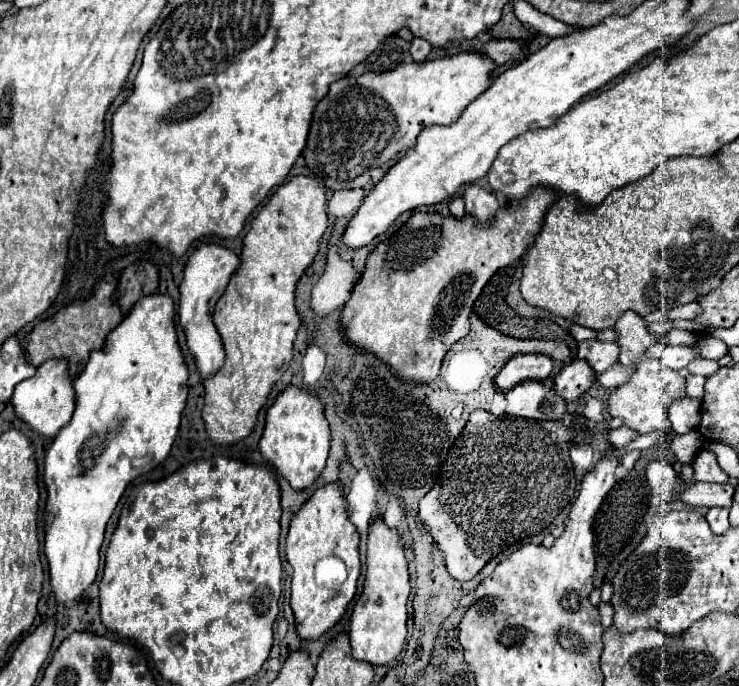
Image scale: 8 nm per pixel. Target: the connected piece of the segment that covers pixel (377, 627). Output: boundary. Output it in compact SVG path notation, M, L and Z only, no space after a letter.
M383 523L373 525L369 529L369 539L367 539L365 587L353 607L351 625L349 625L351 655L357 661L367 661L371 665L387 665L401 653L407 637L405 623L407 623L409 593L411 593L409 571L399 533Z

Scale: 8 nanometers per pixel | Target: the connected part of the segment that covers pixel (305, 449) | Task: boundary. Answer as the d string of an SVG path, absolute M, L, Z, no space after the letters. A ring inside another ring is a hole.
M287 387L267 411L267 423L259 441L259 451L269 467L273 467L295 491L303 491L313 485L325 469L329 455L329 425L323 415L323 403L319 397Z

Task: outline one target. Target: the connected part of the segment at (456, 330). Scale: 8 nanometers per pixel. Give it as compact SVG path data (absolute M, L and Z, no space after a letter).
M533 189L527 201L505 207L495 225L475 225L471 217L459 221L455 217L443 217L441 213L415 213L405 227L381 241L369 253L361 277L341 311L339 327L347 343L355 345L357 351L365 349L365 353L387 365L401 381L415 385L431 383L439 375L443 357L451 345L469 335L469 315L481 289L499 267L507 267L525 255L539 233L545 211L553 199L555 193Z

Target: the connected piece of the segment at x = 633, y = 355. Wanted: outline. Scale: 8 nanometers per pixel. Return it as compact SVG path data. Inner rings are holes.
M625 311L617 319L617 323L613 325L613 331L617 333L617 345L621 347L619 361L623 365L635 363L643 355L645 347L651 347L655 343L663 343L661 337L655 337L647 331L643 317L639 317L633 311Z

